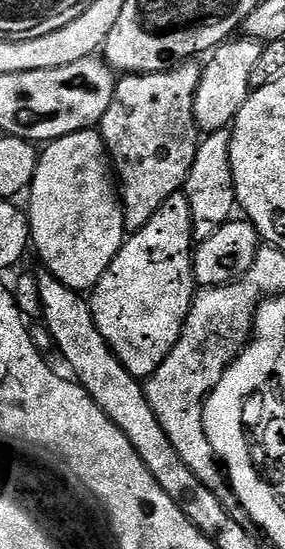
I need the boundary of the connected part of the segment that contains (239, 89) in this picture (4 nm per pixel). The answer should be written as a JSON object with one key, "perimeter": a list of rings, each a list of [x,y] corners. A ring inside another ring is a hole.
{"perimeter":[[[251,39],[236,40],[229,40],[219,46],[207,58],[208,66],[205,64],[200,70],[198,91],[194,95],[194,119],[201,134],[207,135],[217,133],[219,129],[228,129],[235,122],[238,111],[246,103],[252,89],[250,71],[254,71],[254,66],[258,64],[262,45],[261,42]]]}

